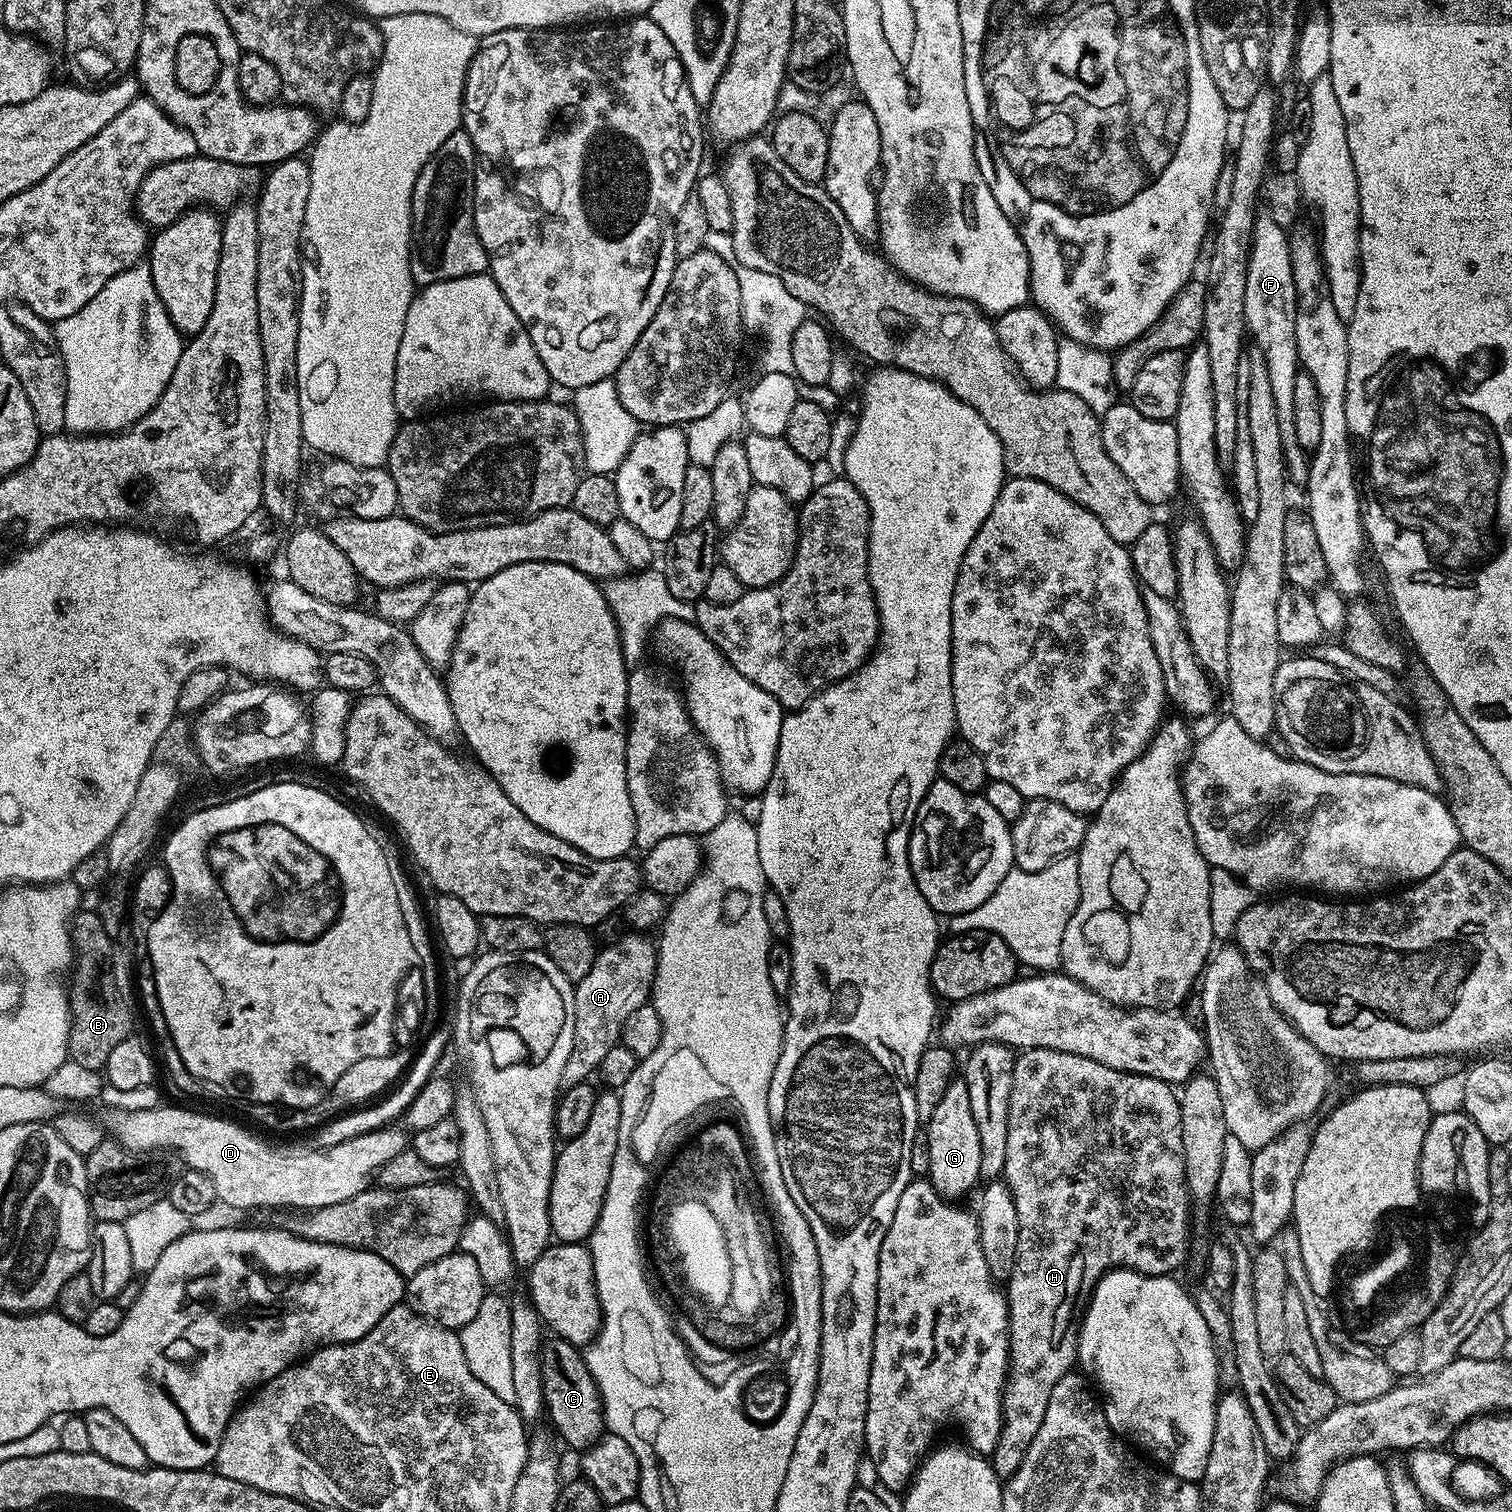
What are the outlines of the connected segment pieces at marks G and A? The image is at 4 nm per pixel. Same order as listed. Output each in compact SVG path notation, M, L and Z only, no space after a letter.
M954 1078L944 1094L942 1102L934 1106L934 1114L926 1121L929 1136L930 1168L927 1179L945 1198L957 1198L968 1192L981 1179L982 1142L978 1142L978 1126L974 1126L974 1114L970 1111L970 1090L962 1078Z
M632 934L599 949L586 978L575 981L576 1017L574 1018L574 1046L566 1066L562 1069L561 1085L569 1088L583 1084L588 1075L599 1069L602 1058L615 1044L620 1043L622 1022L638 1010L638 1006L649 1003L652 983L656 977L657 945L647 940L647 935Z

